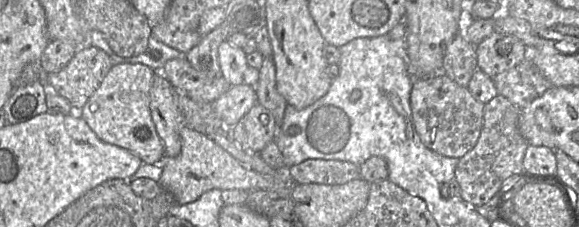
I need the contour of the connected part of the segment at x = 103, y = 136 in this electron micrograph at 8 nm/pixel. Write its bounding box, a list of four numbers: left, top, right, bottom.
[76,62,165,164]

